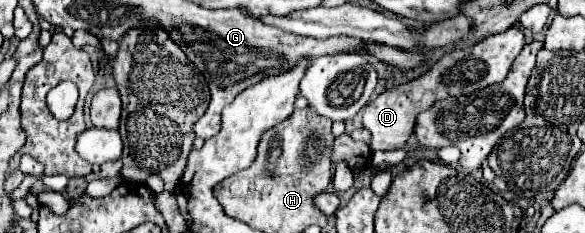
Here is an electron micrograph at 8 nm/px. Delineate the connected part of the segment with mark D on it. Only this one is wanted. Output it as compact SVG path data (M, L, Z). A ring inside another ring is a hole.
M510 27L504 33L490 35L482 39L476 45L466 45L466 47L456 47L448 53L444 53L426 73L422 73L418 79L412 79L404 85L386 89L380 93L376 99L366 103L364 107L364 129L370 131L370 149L372 151L390 151L390 149L400 149L404 143L410 139L414 131L414 123L418 113L430 109L436 101L448 99L448 97L458 97L458 95L468 95L472 91L480 91L488 85L500 83L506 79L508 69L516 55L524 47L524 33L520 27Z

